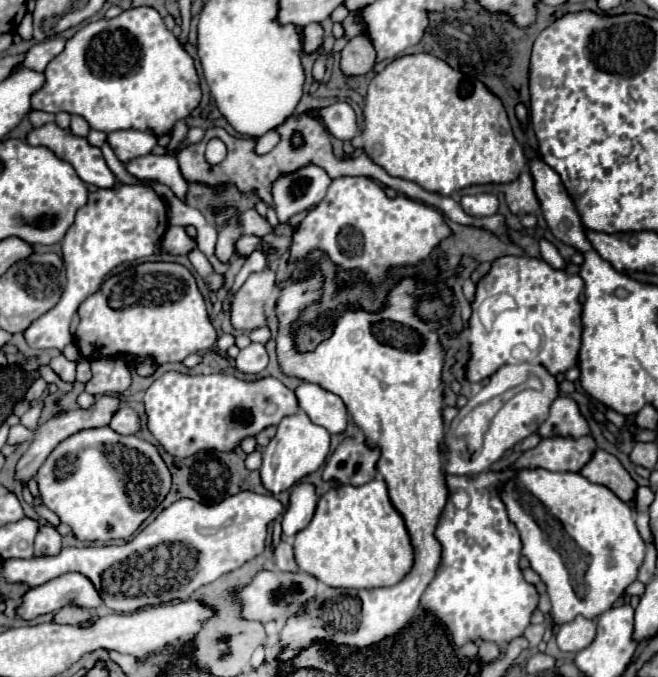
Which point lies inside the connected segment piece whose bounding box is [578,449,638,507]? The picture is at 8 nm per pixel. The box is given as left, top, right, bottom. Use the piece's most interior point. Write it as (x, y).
(604, 469)

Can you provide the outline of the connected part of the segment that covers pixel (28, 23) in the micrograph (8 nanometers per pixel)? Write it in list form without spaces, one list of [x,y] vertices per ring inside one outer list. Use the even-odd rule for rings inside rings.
[[[27,12],[18,25],[16,27],[16,32],[21,36],[23,40],[30,40],[32,39],[33,35],[33,20],[32,20],[32,13]]]

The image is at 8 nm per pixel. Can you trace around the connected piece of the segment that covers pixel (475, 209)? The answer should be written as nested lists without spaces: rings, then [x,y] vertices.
[[[490,193],[464,195],[460,199],[460,205],[472,217],[486,217],[486,215],[494,215],[498,211],[498,199],[494,195],[490,195]]]

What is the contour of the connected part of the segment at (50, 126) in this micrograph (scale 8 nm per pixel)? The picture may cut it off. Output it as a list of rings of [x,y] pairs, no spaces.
[[[46,123],[28,133],[26,141],[30,145],[44,145],[60,159],[68,161],[78,177],[86,185],[94,185],[98,189],[116,187],[118,179],[106,165],[100,147],[88,143],[88,139],[74,135],[70,129],[62,129],[56,123]]]

